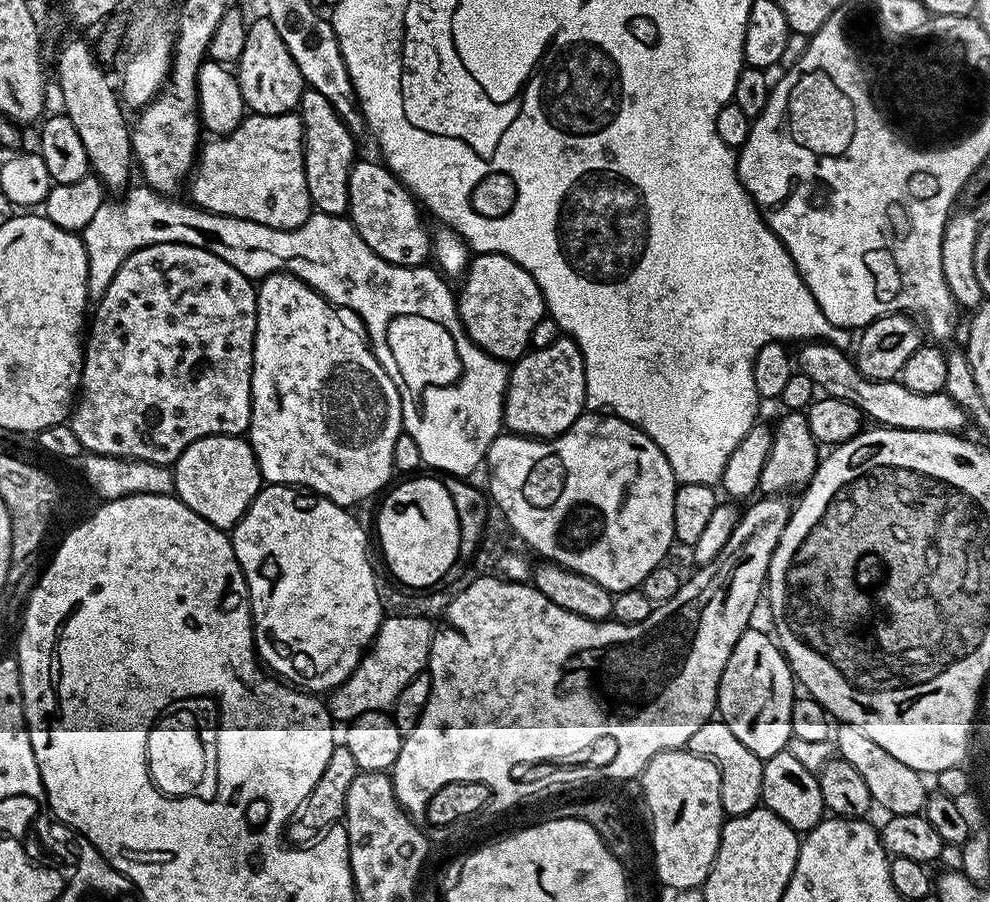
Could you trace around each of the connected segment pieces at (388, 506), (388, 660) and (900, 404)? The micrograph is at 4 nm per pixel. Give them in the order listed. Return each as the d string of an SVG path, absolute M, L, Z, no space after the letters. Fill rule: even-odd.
M424 475L401 479L404 481L387 493L389 496L381 502L376 516L376 532L380 535L384 560L408 588L428 588L438 583L460 555L458 510L454 510L448 484L435 480L440 479L435 475Z
M392 616L381 620L376 637L368 646L368 651L358 662L358 666L342 682L327 693L326 703L333 721L351 722L367 712L382 712L391 709L398 694L410 678L428 667L428 655L432 645L434 627L424 616Z
M808 342L801 348L804 349L800 356L798 352L799 371L805 372L825 397L855 404L869 421L872 419L877 425L919 432L960 434L965 431L964 423L969 423L968 413L957 406L954 398L950 398L945 391L938 394L914 394L914 390L906 390L899 379L868 380L856 369L853 357L845 349L827 342Z

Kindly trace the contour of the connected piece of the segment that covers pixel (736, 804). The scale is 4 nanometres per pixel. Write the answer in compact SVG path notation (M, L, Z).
M710 718L705 724L698 726L698 730L690 734L686 747L688 751L702 758L710 758L710 762L718 766L722 810L725 817L750 814L750 810L761 807L764 761L758 758L758 754L754 754L754 750L750 750L750 746L746 746L735 736L734 730L730 730L730 726L726 726L724 720Z

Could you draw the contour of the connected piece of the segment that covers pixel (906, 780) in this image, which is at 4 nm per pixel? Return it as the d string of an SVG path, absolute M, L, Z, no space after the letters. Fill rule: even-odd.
M837 723L834 728L834 748L839 759L850 762L858 774L862 774L862 779L866 781L866 786L870 789L873 805L885 808L885 813L901 816L902 814L917 815L923 813L924 804L929 798L929 789L924 789L925 777L919 772L915 772L906 762L898 762L894 754L887 750L882 750L874 738L869 738L858 730L858 726L853 724Z

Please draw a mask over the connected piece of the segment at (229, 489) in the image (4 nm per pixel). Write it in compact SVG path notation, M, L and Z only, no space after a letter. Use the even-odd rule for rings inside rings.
M244 436L198 438L176 459L174 492L194 514L216 528L231 530L246 514L250 502L260 493L262 477L256 455Z

